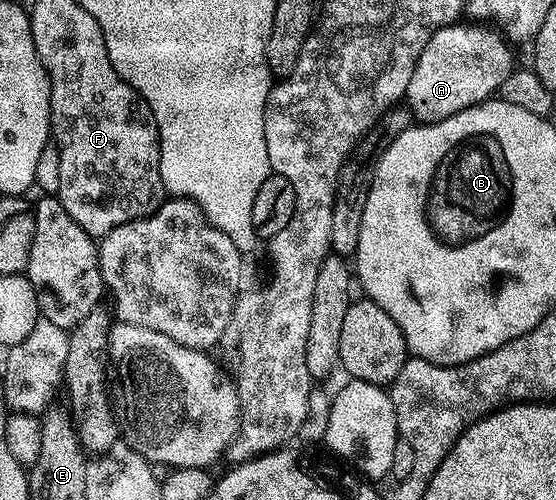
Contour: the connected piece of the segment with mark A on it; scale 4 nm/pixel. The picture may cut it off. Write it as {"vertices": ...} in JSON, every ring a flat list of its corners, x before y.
{"vertices":[[464,22,451,23,430,37,418,59,414,77,410,77,406,105,420,123,437,123,462,109,493,98,502,81,506,81,514,69,512,51,503,34,488,25]]}

